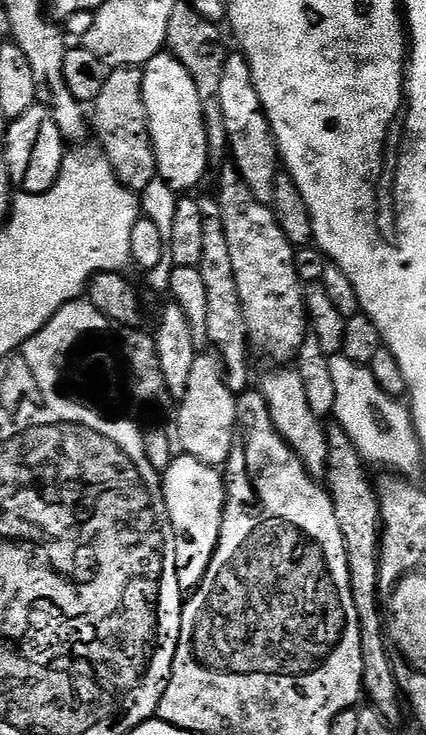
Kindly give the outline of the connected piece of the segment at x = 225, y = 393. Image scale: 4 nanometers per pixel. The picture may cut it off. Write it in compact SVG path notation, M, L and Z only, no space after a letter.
M208 354L197 355L194 362L194 370L190 370L190 383L186 386L186 394L178 402L180 413L174 416L174 422L178 426L178 438L182 438L182 446L187 455L198 458L202 462L213 466L227 465L230 458L232 443L236 437L236 397L226 386L224 373L217 361Z

